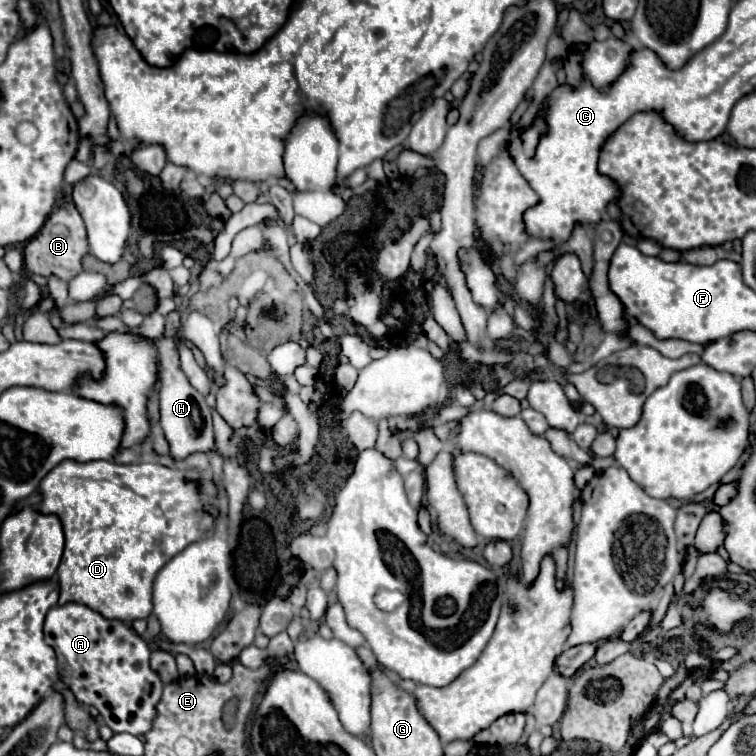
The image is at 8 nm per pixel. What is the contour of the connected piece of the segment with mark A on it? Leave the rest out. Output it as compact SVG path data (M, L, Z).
M64 604L54 606L46 614L44 620L44 640L54 648L56 660L58 660L58 674L60 680L72 690L74 698L82 706L94 706L104 724L114 732L130 732L132 736L144 736L150 728L154 718L158 716L156 704L162 698L162 680L160 676L150 668L150 648L148 644L126 624L120 620L106 620L98 612L86 608L84 604Z

